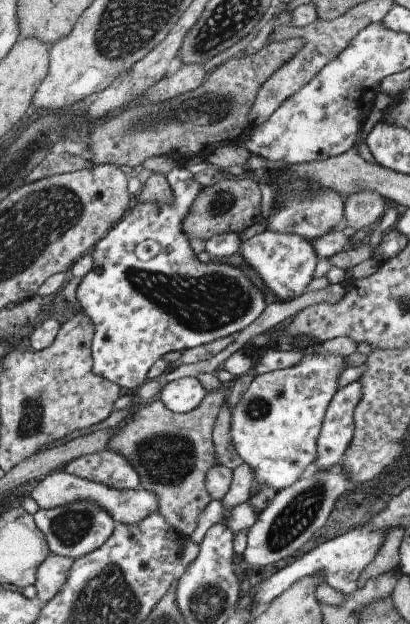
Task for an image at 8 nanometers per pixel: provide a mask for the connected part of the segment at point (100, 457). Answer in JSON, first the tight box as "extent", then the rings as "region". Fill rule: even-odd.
{"extent":[60,448,141,490],"region":[[[111,448],[81,455],[63,466],[60,472],[67,472],[67,474],[73,474],[91,482],[99,482],[111,488],[119,488],[119,490],[137,489],[141,482],[131,462]]]}

